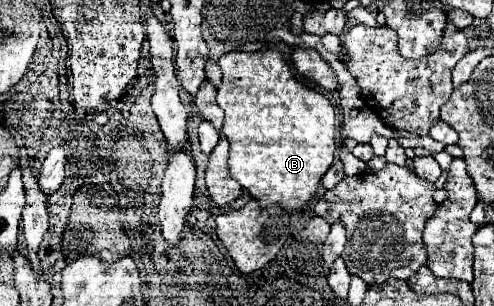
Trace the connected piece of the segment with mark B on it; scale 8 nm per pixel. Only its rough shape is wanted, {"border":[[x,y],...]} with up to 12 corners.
{"border":[[283,53],[219,57],[231,177],[299,209],[335,161],[335,109]]}

